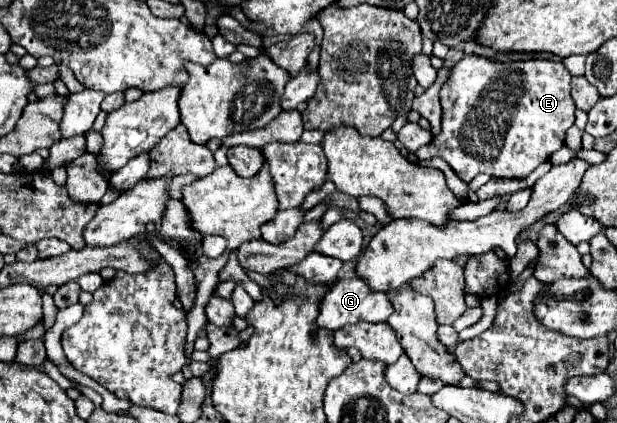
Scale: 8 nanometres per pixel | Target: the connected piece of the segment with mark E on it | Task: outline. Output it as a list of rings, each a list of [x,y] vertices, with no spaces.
[[[468,54],[452,68],[450,78],[440,90],[440,102],[442,102],[440,136],[434,138],[430,146],[418,148],[416,156],[420,160],[428,160],[434,156],[444,158],[464,182],[470,182],[480,172],[492,178],[524,178],[564,146],[564,134],[574,124],[574,110],[576,110],[574,100],[570,96],[570,82],[572,76],[562,62],[552,60],[494,62],[478,54]]]

